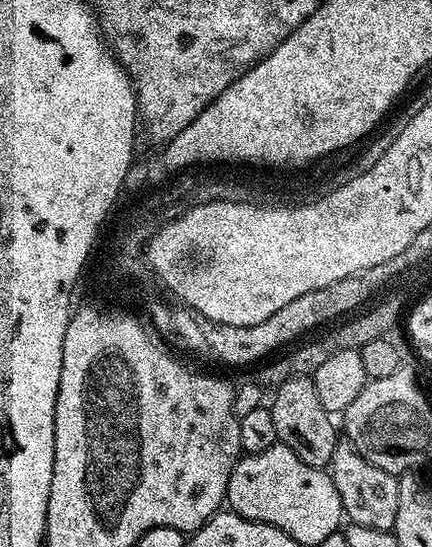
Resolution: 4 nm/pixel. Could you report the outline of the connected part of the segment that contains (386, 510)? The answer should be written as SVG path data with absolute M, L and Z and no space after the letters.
M347 441L337 442L334 457L330 464L330 474L334 481L334 489L338 489L338 497L344 506L344 513L355 526L379 531L392 531L398 517L398 493L400 479L386 473L386 469L378 469L370 465L370 461L362 458L355 447Z

